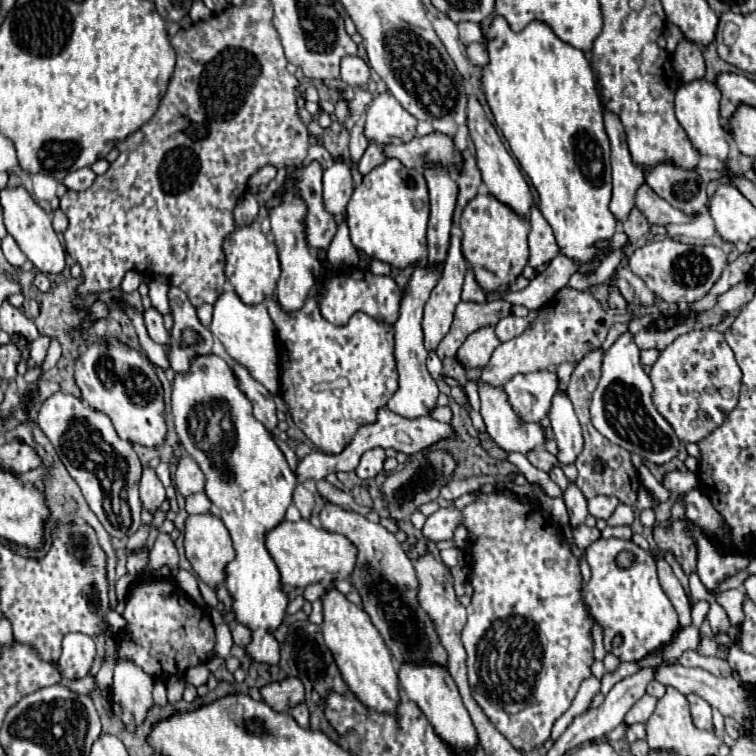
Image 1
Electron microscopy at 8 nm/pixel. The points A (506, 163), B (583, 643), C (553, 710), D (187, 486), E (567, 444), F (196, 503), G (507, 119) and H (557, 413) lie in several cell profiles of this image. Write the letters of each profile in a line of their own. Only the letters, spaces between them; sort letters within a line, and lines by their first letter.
A
B C
D
E H
F
G

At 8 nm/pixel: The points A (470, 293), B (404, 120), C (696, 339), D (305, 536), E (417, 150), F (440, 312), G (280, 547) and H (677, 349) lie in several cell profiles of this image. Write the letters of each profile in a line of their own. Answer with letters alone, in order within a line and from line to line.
A
B
C H
D G
E
F

